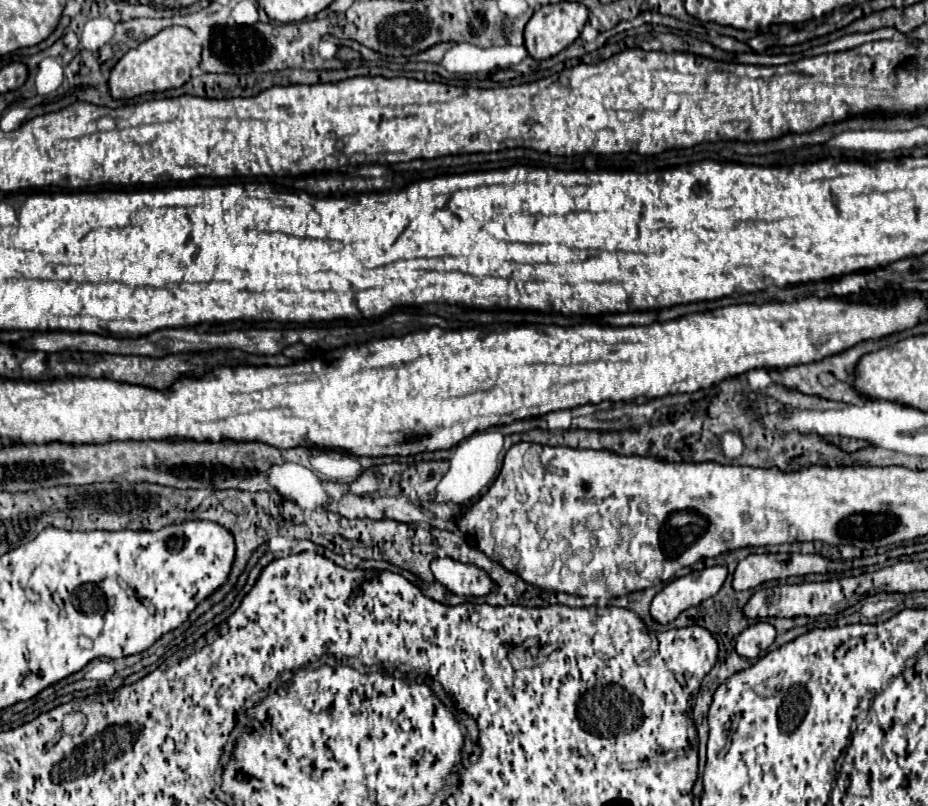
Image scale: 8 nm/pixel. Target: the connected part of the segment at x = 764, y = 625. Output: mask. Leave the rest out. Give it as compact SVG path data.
M756 622L752 626L748 626L736 640L736 652L740 652L740 656L754 660L758 658L762 652L766 652L766 648L774 642L776 638L776 630L772 624L768 622Z

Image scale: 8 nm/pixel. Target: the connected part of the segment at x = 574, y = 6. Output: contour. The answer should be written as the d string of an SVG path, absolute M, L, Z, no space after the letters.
M560 2L560 4L542 6L532 14L524 30L524 44L528 54L536 60L556 56L560 50L564 50L568 44L572 44L580 36L580 30L586 24L586 20L588 20L588 8L580 2Z

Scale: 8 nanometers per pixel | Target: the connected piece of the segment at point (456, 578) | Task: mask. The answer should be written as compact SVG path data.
M436 558L430 564L434 578L458 596L486 596L496 588L492 578L474 564L460 564L458 560Z

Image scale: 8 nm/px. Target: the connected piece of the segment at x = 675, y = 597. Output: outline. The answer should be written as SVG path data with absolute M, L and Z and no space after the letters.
M712 566L672 580L654 596L650 604L652 618L658 624L672 622L690 606L696 606L708 600L708 596L714 596L722 588L726 574L726 566Z

